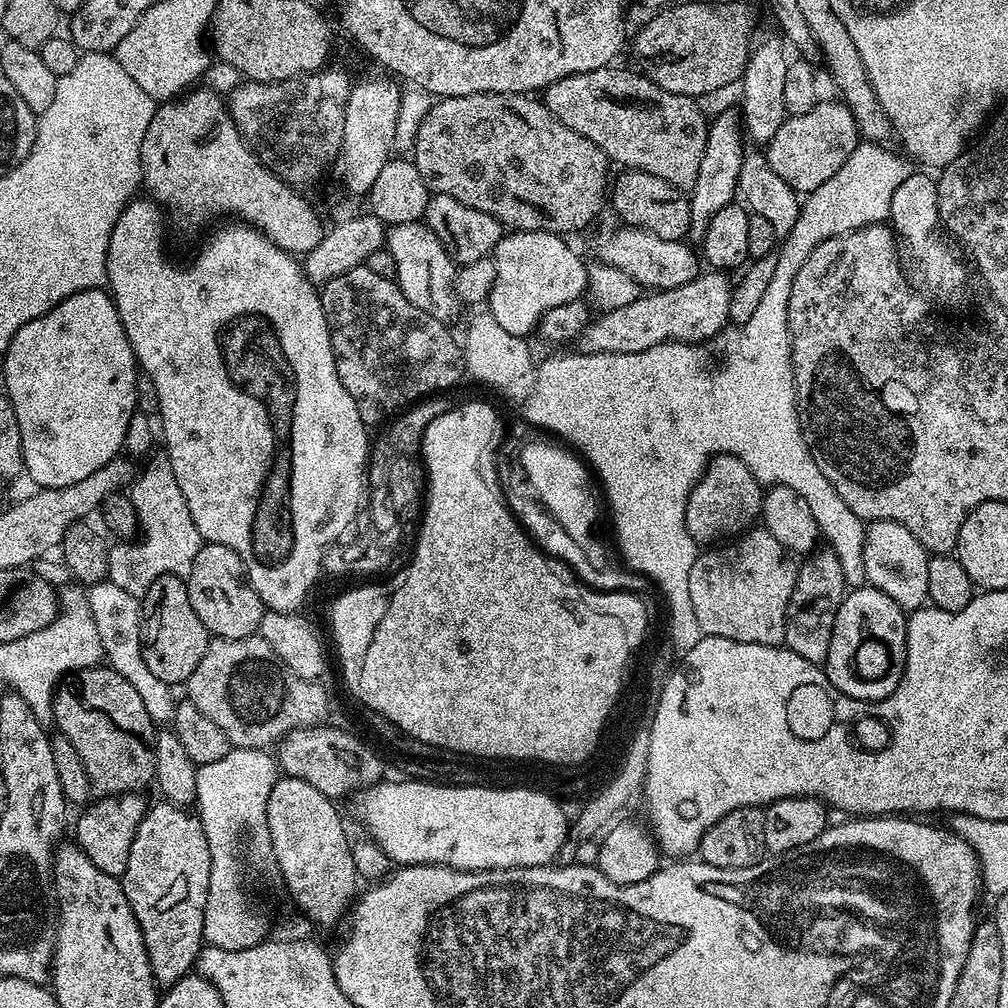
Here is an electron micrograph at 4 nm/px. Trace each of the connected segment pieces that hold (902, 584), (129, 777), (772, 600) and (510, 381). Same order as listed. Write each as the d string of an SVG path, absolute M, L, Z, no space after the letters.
M876 518L864 530L864 578L871 587L882 590L905 613L910 614L915 608L925 607L928 600L928 587L926 586L926 570L928 569L929 552L924 549L896 520Z
M80 671L71 673L57 687L52 698L52 719L55 727L77 750L82 766L85 767L85 772L97 793L134 792L144 790L147 784L153 783L156 774L156 753L153 746L146 746L146 742L154 741L144 738L142 734L130 728L124 728L104 708L98 708L88 702L84 692L84 676Z
M763 526L753 527L736 539L740 538L733 544L701 551L694 566L690 566L690 603L694 605L700 631L705 636L730 638L743 644L783 645L797 561L792 561L795 559L788 549Z
M483 314L472 324L472 329L462 336L462 355L467 375L513 396L517 402L523 401L532 391L534 379L534 360L532 364L532 352L528 349L528 340L522 336L509 334L502 330L498 322L490 314Z

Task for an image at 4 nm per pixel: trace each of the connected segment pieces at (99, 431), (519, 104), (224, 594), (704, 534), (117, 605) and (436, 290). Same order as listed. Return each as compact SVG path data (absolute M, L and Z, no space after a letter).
M91 288L70 294L70 298L58 302L58 306L54 306L46 314L26 322L26 326L22 326L18 334L14 334L10 346L2 353L2 360L4 360L5 388L3 391L14 406L14 414L18 414L18 430L22 430L22 458L27 479L32 479L40 488L70 486L74 482L82 482L82 478L90 478L94 470L106 466L121 455L127 438L127 427L130 426L132 416L138 412L138 406L136 406L138 365L136 355L132 353L132 344L126 338L126 330L122 326L122 318L118 314L116 304L104 288Z
M479 92L469 96L446 96L435 101L436 105L425 114L416 128L416 153L414 159L422 178L427 182L433 193L445 192L450 198L458 198L467 208L477 208L486 214L490 214L495 220L500 221L505 229L516 229L522 232L554 232L557 234L569 234L575 228L584 228L600 211L606 208L606 193L610 188L610 176L608 180L608 167L610 161L605 152L590 138L570 130L539 100L532 100L531 95L518 92Z
M204 542L194 558L192 569L186 577L190 606L202 620L202 625L213 637L246 638L259 633L266 611L258 594L252 588L244 571L242 558L228 544Z
M720 453L708 463L700 480L693 486L688 495L686 518L684 519L687 532L698 544L713 543L715 541L713 538L730 532L737 531L736 533L739 533L751 525L754 522L752 520L760 516L762 504L761 485L750 474L746 464L737 456Z
M105 579L103 582L89 585L86 590L88 605L95 626L98 628L99 641L102 642L104 657L109 667L122 674L141 695L142 703L152 722L158 726L168 726L175 718L177 697L172 697L173 689L155 677L143 660L141 630L141 601L123 588Z
M420 220L394 224L387 229L386 247L390 258L394 258L396 267L394 279L402 294L406 294L406 298L410 298L414 306L447 321L448 315L455 310L458 303L454 283L458 268L453 261L452 253L444 247L438 234L434 234L434 230L430 230L427 224Z

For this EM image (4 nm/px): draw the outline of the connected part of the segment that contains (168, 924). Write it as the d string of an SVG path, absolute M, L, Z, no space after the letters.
M153 803L149 807L148 813L142 818L134 834L122 883L126 898L134 910L134 918L142 930L152 976L161 989L167 990L195 969L198 954L206 944L204 907L210 886L210 846L206 842L206 834L204 827L200 825L199 815L178 804L159 803Z

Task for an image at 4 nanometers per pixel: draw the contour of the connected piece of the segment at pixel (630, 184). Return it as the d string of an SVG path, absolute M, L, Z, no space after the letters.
M637 168L621 171L621 176L615 177L610 188L610 204L616 207L623 223L629 228L641 228L654 234L659 240L684 240L692 219L688 209L689 197L681 189L670 186L670 182L662 182L662 178L654 178L654 174L646 174Z

